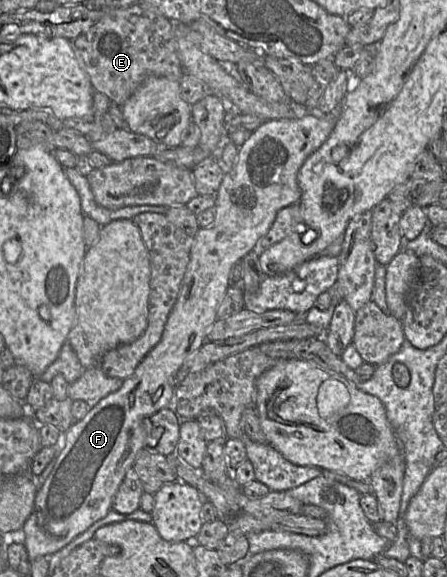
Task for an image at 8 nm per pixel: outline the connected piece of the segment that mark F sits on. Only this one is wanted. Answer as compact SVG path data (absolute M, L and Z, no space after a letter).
M339 108L330 113L308 114L294 119L268 120L252 132L239 148L234 167L224 174L215 195L215 219L207 228L199 228L191 247L190 261L181 283L178 298L173 306L159 343L145 356L134 373L122 386L108 394L91 408L84 418L66 431L65 445L57 455L52 472L38 488L32 513L25 521L24 546L29 561L38 556L51 556L96 521L104 518L127 471L134 466L138 452L143 449L146 431L143 419L173 405L176 376L185 361L193 357L206 342L209 329L217 320L217 308L229 286L233 266L251 252L258 240L270 230L279 210L297 204L301 197L297 175L304 161L315 152L333 131Z

